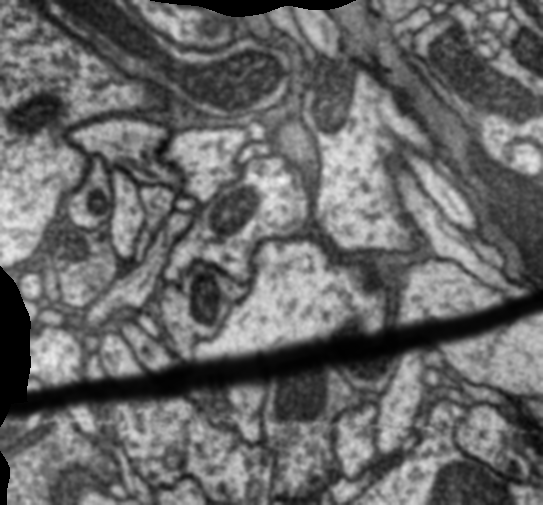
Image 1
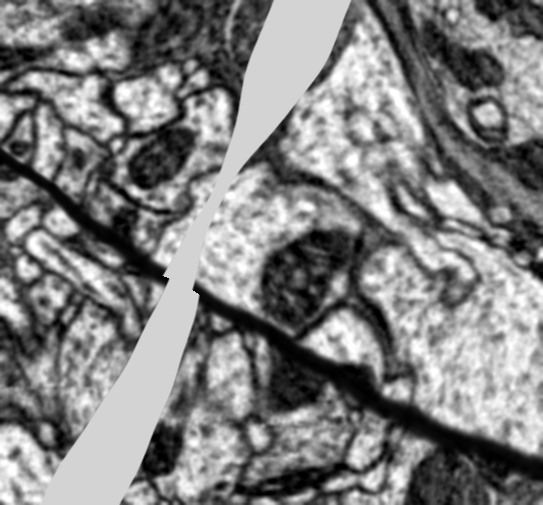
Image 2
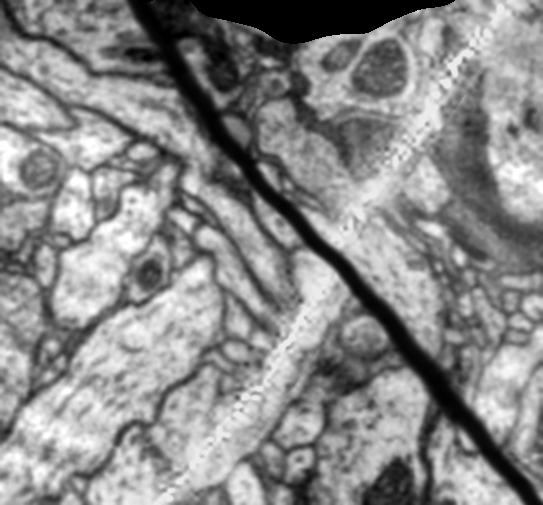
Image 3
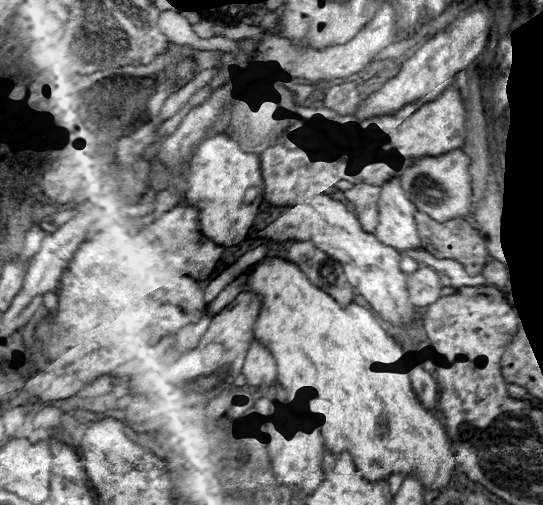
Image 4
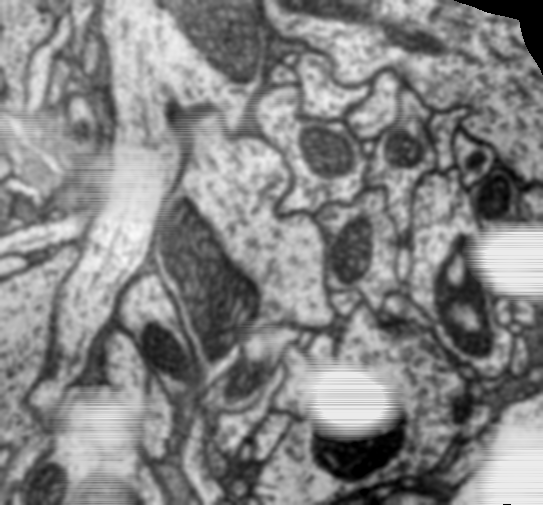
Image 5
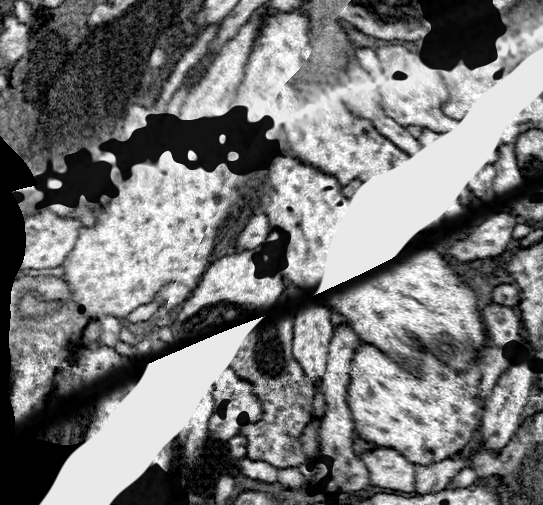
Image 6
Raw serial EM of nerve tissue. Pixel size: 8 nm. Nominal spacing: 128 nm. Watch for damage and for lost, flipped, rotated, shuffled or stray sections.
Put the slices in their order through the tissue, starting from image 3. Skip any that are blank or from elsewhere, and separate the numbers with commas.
3, 4, 6, 1, 2, 5

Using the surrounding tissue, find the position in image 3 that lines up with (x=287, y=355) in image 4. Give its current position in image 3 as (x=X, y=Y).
(x=207, y=332)

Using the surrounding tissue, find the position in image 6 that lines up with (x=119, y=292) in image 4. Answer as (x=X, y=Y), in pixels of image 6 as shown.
(x=171, y=221)

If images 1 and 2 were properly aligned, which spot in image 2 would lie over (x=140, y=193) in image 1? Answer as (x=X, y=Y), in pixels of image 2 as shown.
(x=59, y=136)

